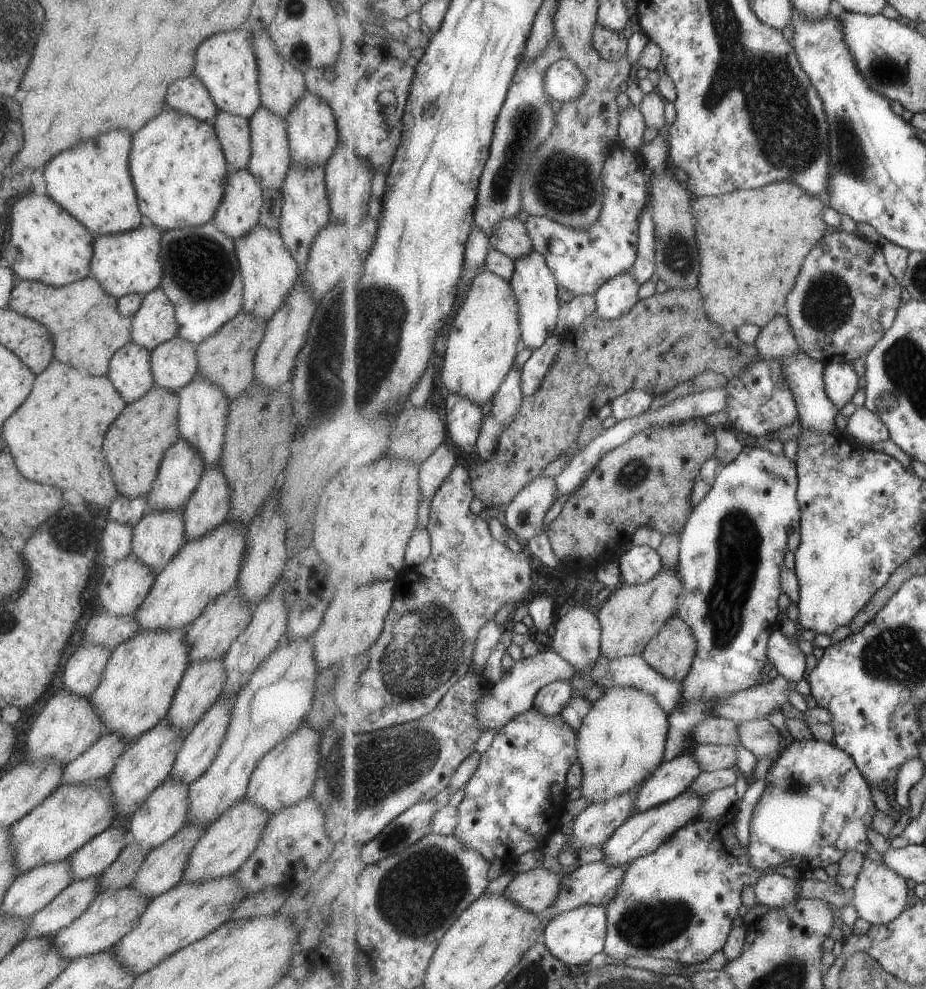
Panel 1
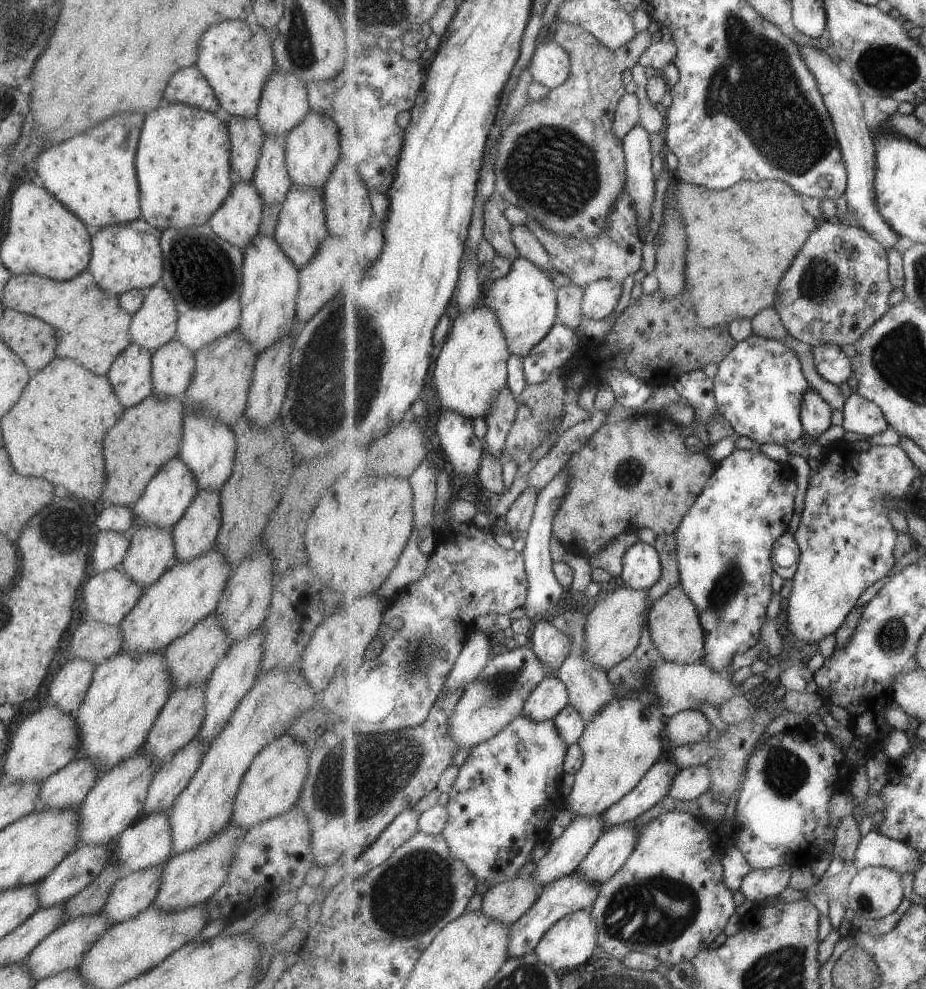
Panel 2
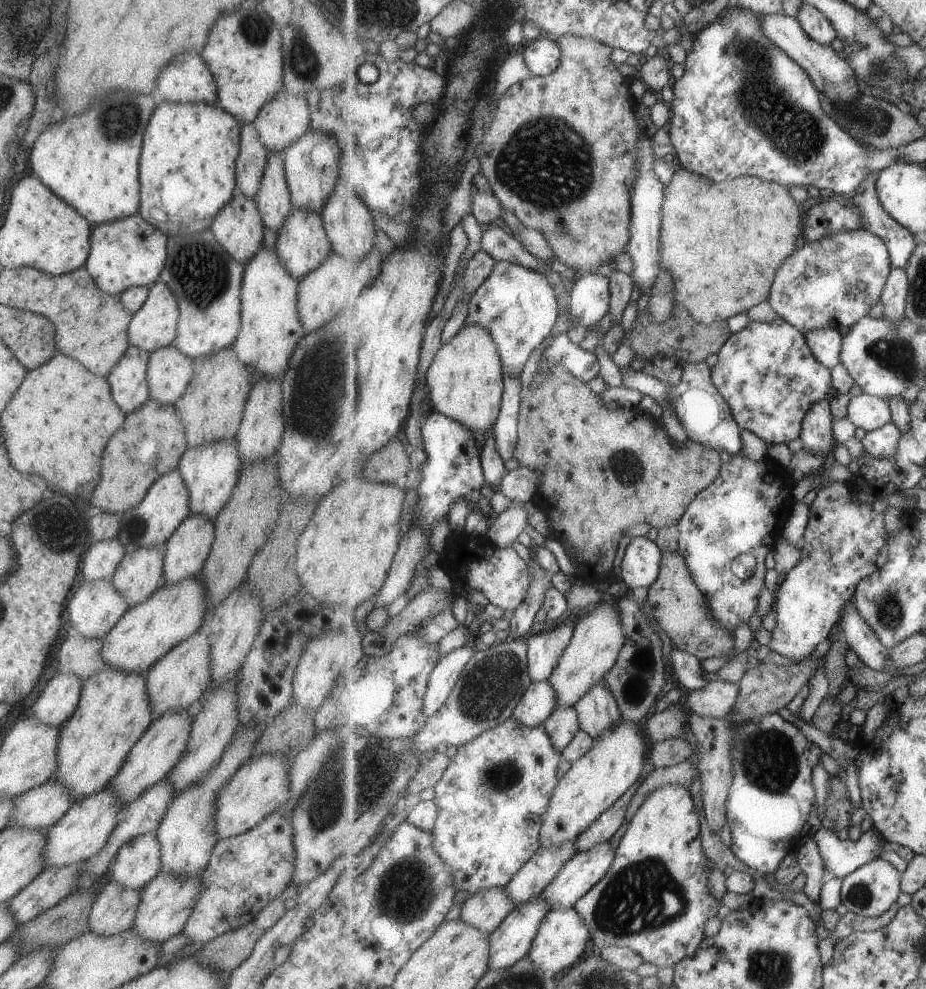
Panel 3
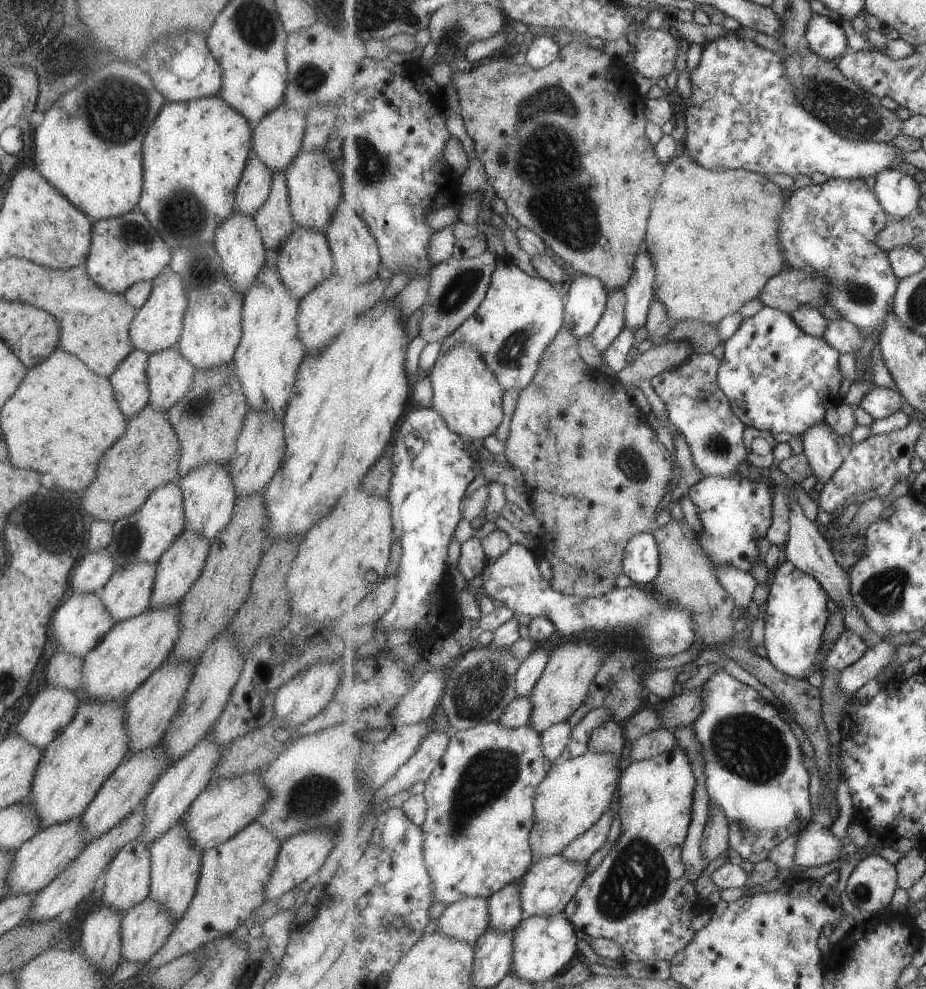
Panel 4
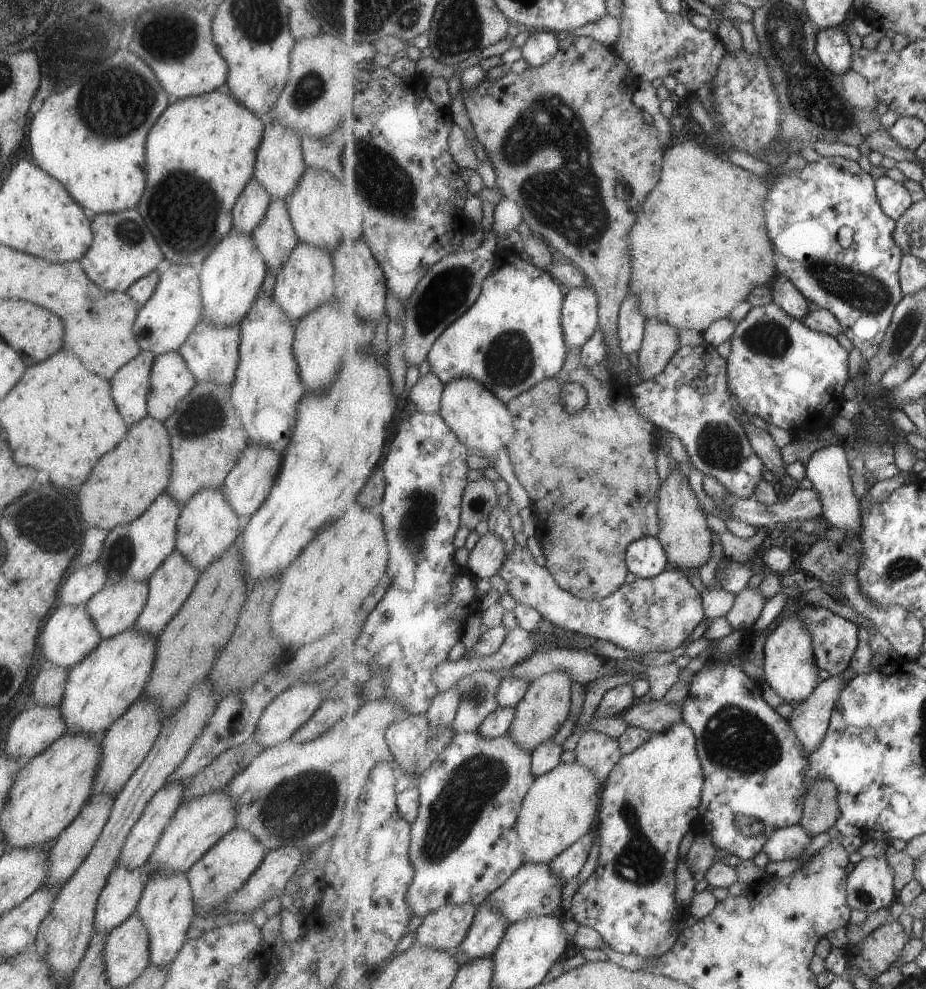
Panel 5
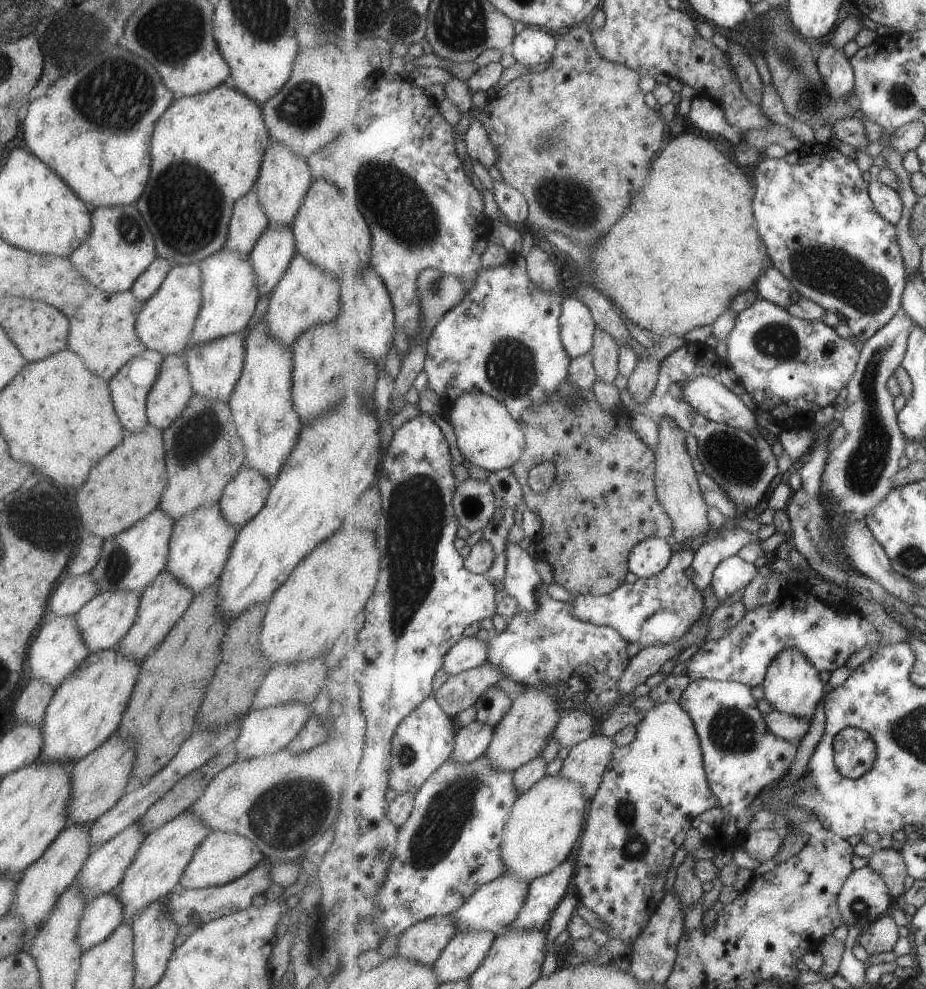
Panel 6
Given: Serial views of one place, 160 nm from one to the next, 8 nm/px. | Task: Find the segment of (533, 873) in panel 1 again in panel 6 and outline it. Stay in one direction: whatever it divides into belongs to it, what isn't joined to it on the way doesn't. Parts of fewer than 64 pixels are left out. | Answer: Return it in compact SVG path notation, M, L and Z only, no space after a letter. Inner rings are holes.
M432 916L416 922L401 934L397 955L421 964L433 965L457 933L458 924L453 916Z

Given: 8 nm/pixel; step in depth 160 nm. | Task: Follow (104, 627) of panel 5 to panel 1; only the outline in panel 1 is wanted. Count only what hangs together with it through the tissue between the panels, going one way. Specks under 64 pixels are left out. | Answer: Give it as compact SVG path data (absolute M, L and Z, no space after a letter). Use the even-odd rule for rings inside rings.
M182 509L153 510L132 526L132 554L157 575L186 544Z

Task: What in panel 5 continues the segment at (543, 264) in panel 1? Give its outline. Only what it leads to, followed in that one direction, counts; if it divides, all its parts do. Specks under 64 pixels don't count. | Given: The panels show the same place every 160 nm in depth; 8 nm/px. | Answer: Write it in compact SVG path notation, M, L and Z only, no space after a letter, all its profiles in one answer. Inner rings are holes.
M499 247L494 271L483 283L477 302L447 327L429 352L431 371L437 374L444 384L460 376L470 376L483 383L506 403L531 390L542 380L556 377L564 367L568 354L562 325L565 297L566 289L549 271L529 262L526 255Z

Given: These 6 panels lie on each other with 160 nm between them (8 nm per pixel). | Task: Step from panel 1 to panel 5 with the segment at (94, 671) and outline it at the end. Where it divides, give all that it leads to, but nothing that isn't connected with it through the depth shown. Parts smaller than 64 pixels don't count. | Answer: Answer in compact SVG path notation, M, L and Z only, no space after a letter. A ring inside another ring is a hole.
M34 705L21 711L9 726L9 740L5 742L3 752L17 760L28 760L43 752L56 738L66 733L66 724L62 721L58 705Z

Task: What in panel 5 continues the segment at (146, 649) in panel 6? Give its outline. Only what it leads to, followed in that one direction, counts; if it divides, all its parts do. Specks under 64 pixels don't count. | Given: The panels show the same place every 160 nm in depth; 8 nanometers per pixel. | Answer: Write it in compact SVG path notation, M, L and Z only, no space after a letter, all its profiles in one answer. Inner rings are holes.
M171 551L171 554L163 560L161 564L153 571L153 574L147 578L148 595L135 621L135 627L138 631L145 631L150 635L157 636L162 631L162 628L167 624L179 607L184 603L184 600L193 590L194 584L197 582L199 571L192 567L188 560L179 552Z

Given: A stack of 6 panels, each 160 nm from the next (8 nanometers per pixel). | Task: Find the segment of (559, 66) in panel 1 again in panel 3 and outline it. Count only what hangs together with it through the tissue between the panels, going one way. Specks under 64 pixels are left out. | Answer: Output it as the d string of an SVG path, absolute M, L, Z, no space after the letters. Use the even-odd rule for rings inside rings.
M541 38L528 46L524 56L533 75L549 76L559 68L562 49L558 41Z

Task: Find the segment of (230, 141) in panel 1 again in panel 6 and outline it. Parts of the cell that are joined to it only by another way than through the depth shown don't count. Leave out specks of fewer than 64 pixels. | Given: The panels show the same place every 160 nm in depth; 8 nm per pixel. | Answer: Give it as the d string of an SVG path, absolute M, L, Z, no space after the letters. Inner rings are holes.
M249 189L233 203L228 235L221 249L249 254L268 223L256 192Z

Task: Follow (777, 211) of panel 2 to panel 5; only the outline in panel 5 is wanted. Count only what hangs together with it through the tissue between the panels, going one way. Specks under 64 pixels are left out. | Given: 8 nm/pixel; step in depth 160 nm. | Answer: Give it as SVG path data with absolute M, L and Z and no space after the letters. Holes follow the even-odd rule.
M693 140L683 141L671 148L665 150L664 154L664 172L660 183L648 194L644 206L639 211L639 216L635 226L630 232L632 238L632 279L631 293L639 295L643 314L647 319L659 319L663 322L676 326L681 329L695 329L697 332L704 333L717 319L729 317L733 309L740 302L747 301L748 296L755 288L770 283L778 277L778 268L776 267L776 248L768 233L767 219L765 212L765 201L770 188L767 182L753 172L745 170L732 164L729 159L723 160L723 157L717 152L711 151L705 145L699 145Z

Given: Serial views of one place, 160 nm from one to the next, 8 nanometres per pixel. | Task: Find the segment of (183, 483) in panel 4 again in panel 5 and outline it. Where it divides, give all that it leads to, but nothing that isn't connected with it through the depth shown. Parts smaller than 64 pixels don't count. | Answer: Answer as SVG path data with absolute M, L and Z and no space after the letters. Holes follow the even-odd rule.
M220 487L198 490L181 507L176 522L175 551L179 551L192 567L201 572L213 559L222 555L229 545L238 542L242 522L225 500Z

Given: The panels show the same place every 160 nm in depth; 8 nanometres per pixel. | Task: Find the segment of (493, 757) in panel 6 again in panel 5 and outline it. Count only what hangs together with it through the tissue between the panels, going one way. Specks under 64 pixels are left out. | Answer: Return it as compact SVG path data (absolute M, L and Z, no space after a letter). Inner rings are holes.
M551 671L535 679L523 700L516 706L516 717L507 735L511 735L523 748L531 752L545 740L553 739L571 716L574 682L569 671Z

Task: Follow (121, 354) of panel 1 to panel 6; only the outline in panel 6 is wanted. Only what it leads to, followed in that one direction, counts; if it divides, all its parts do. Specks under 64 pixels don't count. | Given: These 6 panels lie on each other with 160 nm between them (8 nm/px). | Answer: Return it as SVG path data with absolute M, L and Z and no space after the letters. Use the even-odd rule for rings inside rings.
M145 349L139 356L130 358L108 380L108 389L115 414L125 432L139 432L147 423L146 396L157 378L163 355L153 349Z

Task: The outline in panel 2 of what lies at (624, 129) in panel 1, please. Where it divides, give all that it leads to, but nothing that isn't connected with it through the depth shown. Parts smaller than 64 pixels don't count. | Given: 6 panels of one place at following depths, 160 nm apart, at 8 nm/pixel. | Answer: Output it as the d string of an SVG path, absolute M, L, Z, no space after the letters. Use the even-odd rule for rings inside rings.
M638 125L625 136L624 142L628 177L626 191L632 197L641 230L646 233L655 200L651 134L647 128Z

